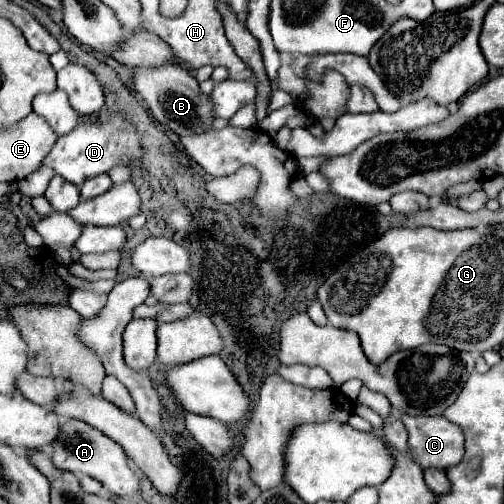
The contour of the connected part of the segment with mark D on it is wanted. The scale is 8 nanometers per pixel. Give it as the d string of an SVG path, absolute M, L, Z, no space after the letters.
M115 115L113 119L107 121L107 129L91 129L89 125L81 123L69 135L57 139L57 143L53 145L49 155L43 159L43 165L51 167L63 179L67 179L75 185L83 185L87 179L107 173L113 165L117 165L117 163L131 165L139 157L141 157L141 149L139 149L139 137L137 137L135 129L127 123L125 117Z

